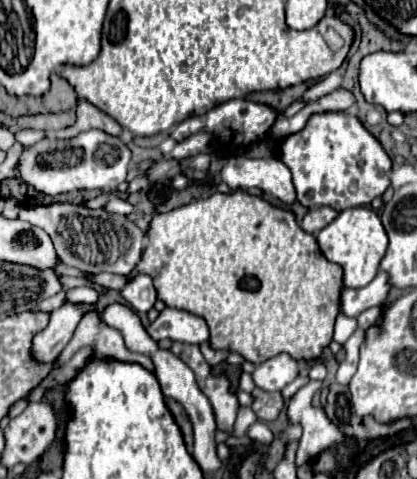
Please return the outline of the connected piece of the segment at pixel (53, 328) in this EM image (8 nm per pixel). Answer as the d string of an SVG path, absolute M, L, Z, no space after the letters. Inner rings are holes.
M64 304L62 308L54 310L50 314L48 326L34 336L34 356L42 362L52 362L58 358L58 354L64 350L64 346L70 342L76 326L84 318L86 312L96 310L96 304Z

